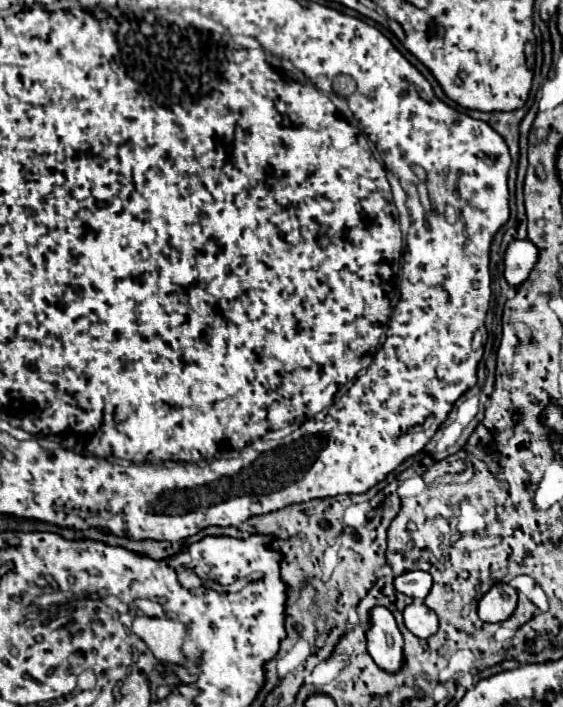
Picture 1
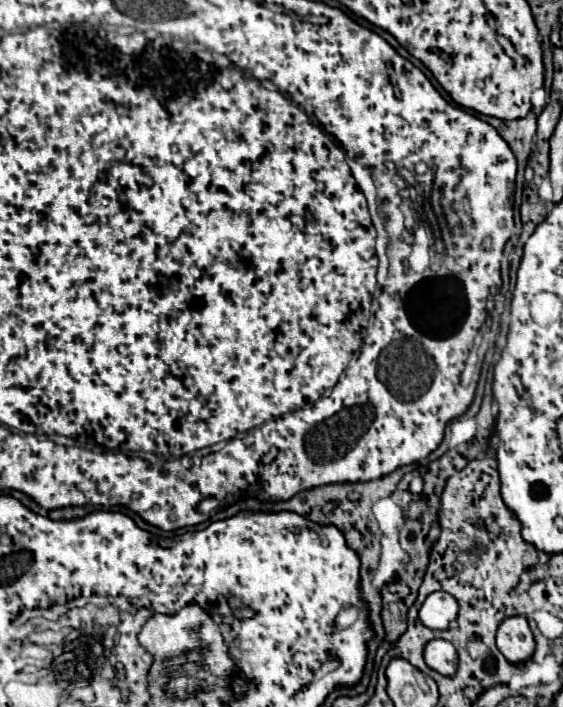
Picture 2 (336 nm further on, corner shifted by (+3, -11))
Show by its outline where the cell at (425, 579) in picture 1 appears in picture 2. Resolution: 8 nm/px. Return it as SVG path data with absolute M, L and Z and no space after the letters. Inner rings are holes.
M435 591L425 599L425 603L419 611L419 617L421 617L423 625L427 625L429 629L445 631L445 629L449 629L453 619L457 619L457 613L459 613L457 599L453 599L453 595L445 593L445 591Z

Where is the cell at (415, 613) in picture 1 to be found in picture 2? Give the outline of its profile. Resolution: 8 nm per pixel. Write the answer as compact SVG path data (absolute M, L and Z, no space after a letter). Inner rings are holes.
M433 639L425 647L425 663L445 677L453 677L457 671L457 651L449 641Z

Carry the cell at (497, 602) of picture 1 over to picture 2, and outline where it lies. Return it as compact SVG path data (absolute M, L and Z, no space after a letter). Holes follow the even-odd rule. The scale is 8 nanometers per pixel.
M509 617L497 629L497 647L505 659L523 667L535 653L535 639L525 617Z

